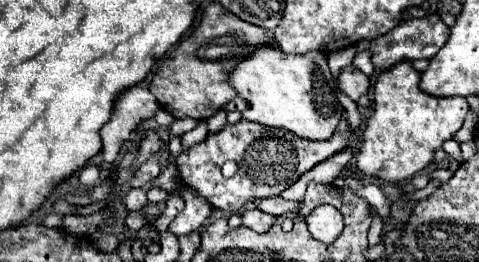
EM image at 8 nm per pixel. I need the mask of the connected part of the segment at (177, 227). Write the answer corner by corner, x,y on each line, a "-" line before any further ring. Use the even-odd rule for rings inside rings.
184,186
180,190
184,202
186,202
186,208
172,220
170,224
170,232
176,234
176,236
184,236
184,234
190,234
194,230
200,230
200,226
204,224
206,218
210,218
212,214
212,204
208,204
208,200
204,200
196,190

